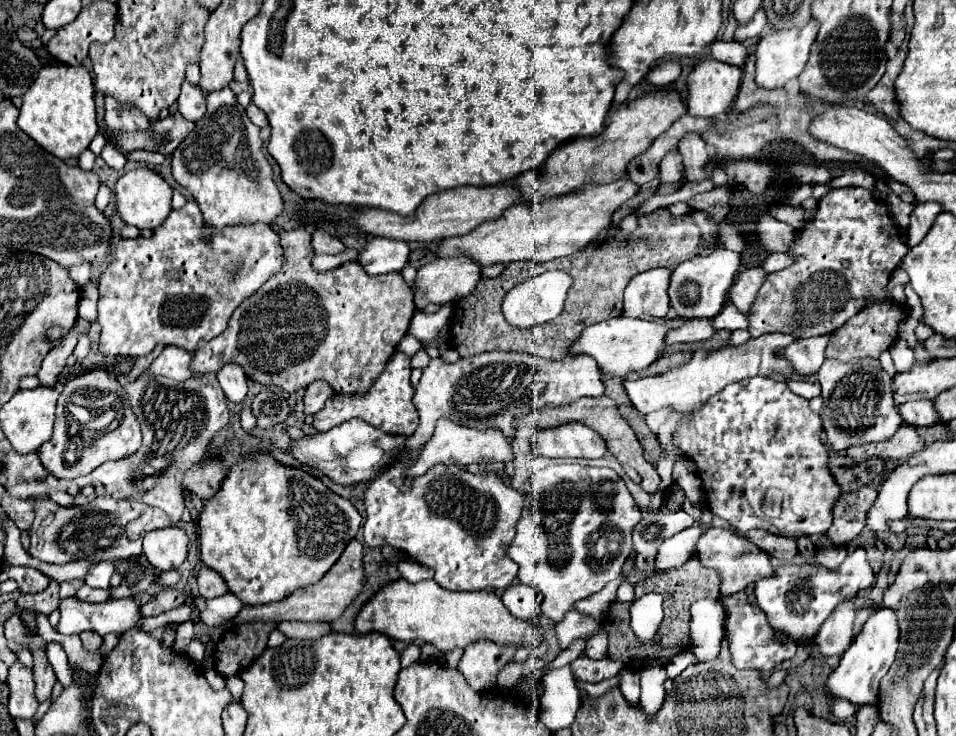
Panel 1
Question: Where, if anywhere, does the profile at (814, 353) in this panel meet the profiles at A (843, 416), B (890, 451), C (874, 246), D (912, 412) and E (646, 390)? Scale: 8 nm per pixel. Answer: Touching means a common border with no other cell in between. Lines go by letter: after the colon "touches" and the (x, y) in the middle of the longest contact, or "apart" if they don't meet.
A: touches (821, 365)
B: apart
C: touches (813, 336)
D: apart
E: touches (787, 357)

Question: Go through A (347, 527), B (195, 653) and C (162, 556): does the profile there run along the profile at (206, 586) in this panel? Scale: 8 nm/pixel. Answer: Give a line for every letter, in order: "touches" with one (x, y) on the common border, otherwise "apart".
A: touches (219, 574)
B: apart
C: apart

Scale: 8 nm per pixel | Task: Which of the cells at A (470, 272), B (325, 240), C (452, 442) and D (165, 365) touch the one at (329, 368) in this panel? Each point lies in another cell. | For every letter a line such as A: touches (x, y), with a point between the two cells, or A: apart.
A: touches (414, 301)
B: touches (312, 244)
C: apart
D: touches (190, 365)

